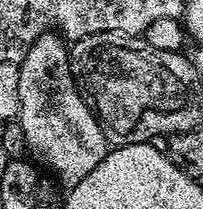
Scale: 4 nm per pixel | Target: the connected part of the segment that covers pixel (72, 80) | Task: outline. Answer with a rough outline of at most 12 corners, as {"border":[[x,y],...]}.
{"border":[[64,37],[21,57],[17,119],[60,185],[107,157]]}

